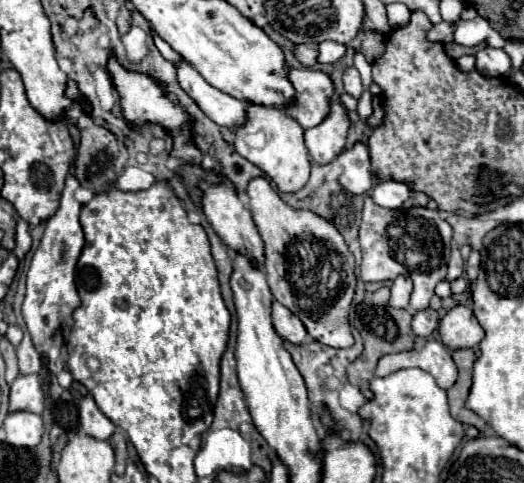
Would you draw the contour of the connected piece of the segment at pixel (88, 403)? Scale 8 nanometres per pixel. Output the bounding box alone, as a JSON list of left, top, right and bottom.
[79,393,115,439]

